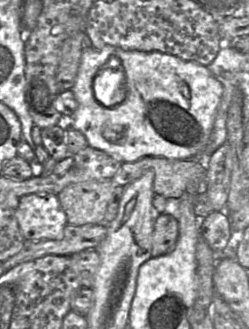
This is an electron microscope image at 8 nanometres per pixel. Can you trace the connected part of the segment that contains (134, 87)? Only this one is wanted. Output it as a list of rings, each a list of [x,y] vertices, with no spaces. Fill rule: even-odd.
[[[108,45],[101,49],[92,46],[84,49],[71,91],[78,107],[68,118],[68,127],[80,131],[90,147],[102,150],[124,163],[133,162],[145,156],[187,159],[203,150],[213,129],[223,86],[207,66],[199,63],[158,51],[127,51]],[[108,71],[118,73],[118,78],[122,79],[121,88],[124,92],[123,100],[110,107],[100,104],[93,93],[95,76],[101,72],[98,79],[104,80]]]

